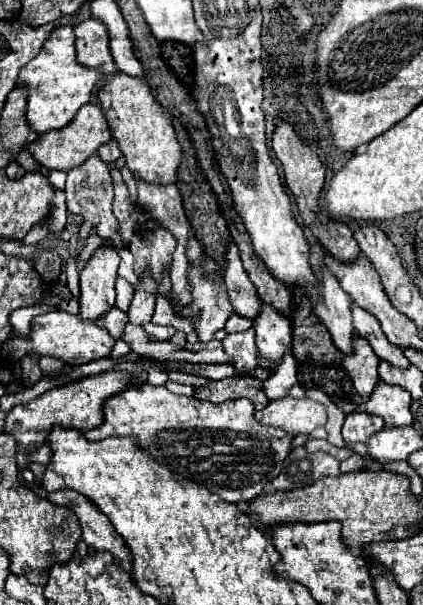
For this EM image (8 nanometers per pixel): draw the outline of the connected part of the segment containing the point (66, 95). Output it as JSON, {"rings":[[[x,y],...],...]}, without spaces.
{"rings":[[[58,26],[50,32],[50,38],[46,38],[40,54],[32,58],[18,74],[16,86],[24,86],[28,94],[28,106],[26,106],[26,118],[28,126],[36,130],[38,134],[62,128],[66,126],[74,114],[88,104],[92,92],[104,82],[104,74],[98,70],[86,70],[78,64],[76,52],[74,52],[74,30],[72,26]]]}

